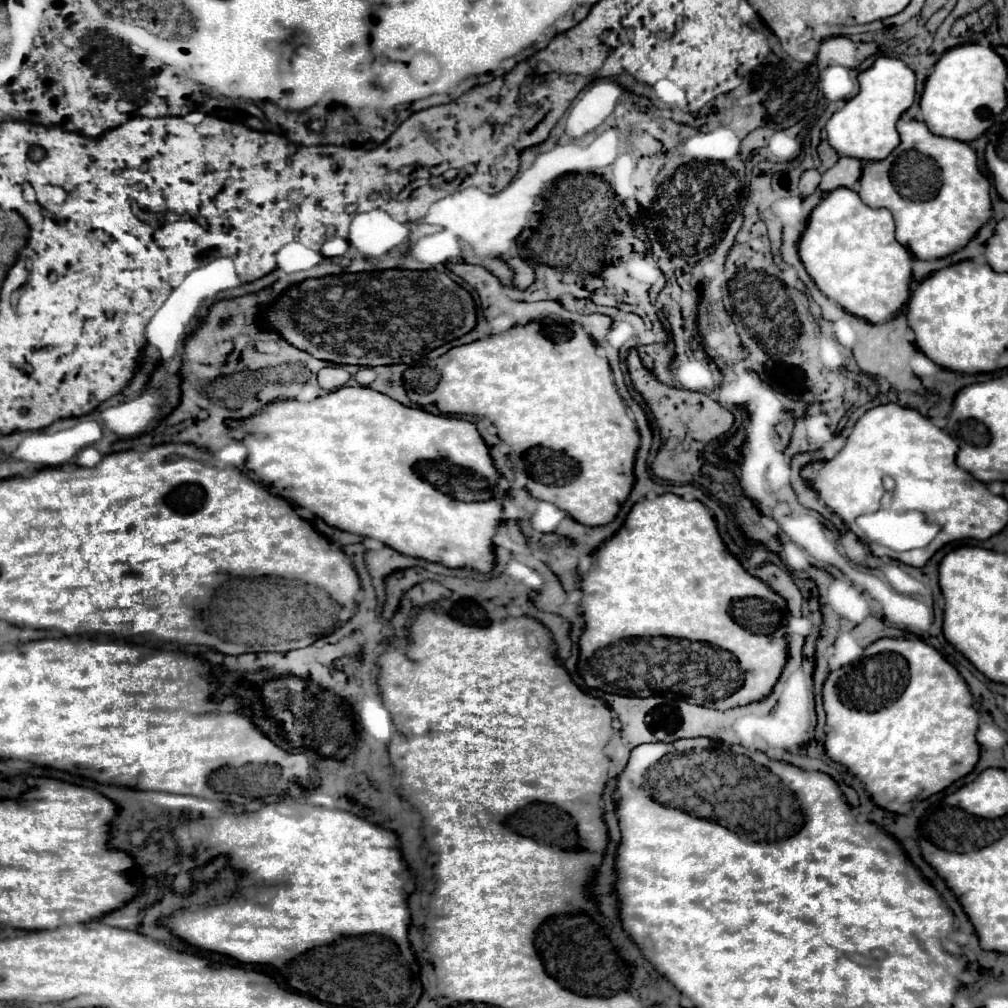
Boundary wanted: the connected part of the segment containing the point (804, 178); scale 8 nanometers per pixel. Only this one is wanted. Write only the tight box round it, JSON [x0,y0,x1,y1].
[799,168,821,196]

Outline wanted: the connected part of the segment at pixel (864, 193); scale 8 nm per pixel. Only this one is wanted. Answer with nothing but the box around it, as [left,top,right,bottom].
[859,116,991,260]

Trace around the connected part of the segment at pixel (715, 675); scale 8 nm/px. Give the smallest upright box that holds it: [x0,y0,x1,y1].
[577,494,787,708]

